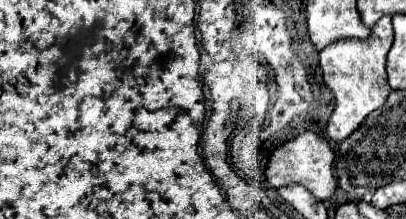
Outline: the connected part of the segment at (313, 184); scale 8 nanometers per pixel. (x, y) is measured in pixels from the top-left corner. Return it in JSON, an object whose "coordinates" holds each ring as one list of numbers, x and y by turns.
{"coordinates":[[305,130,303,134,297,134,289,140,285,140,283,144,279,144,269,162,267,162,267,170,265,170,265,176,267,176,267,182,273,186,273,188,279,188,279,186,285,186,285,184,291,184,291,182,299,182,303,184,317,200,327,200,329,196,333,196,335,192,335,176,333,176,333,150,329,146,329,142,325,138,321,138,319,134,311,132,311,130]]}

